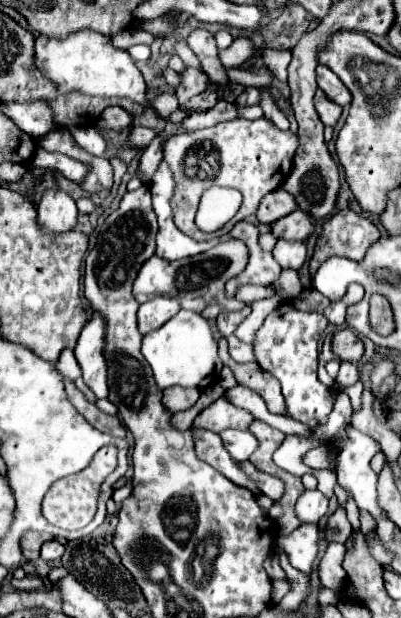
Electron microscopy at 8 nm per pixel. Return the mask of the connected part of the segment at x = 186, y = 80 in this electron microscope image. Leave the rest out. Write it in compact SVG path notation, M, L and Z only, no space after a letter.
M195 69L183 71L183 83L181 83L181 87L177 89L177 99L179 99L179 103L181 103L181 105L187 103L193 95L201 93L201 91L205 89L205 85L207 85L207 77L205 77L203 71L195 71Z

